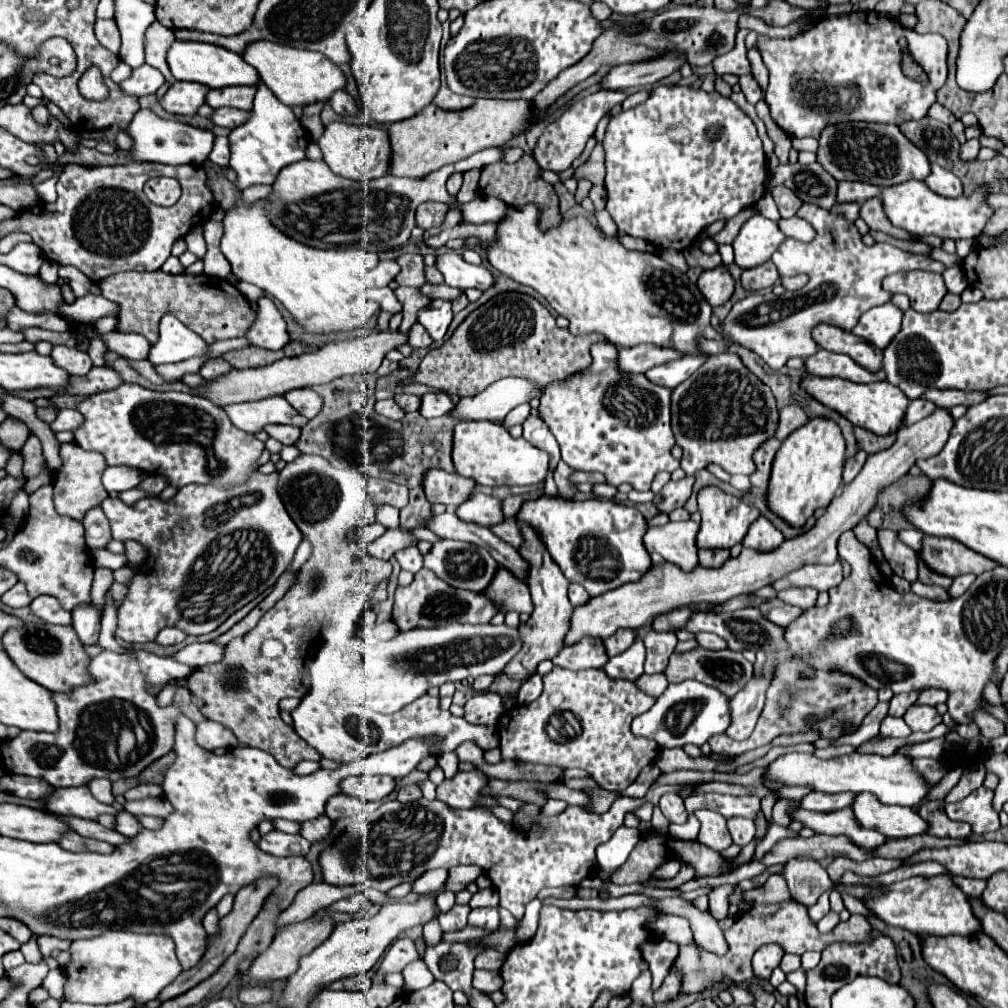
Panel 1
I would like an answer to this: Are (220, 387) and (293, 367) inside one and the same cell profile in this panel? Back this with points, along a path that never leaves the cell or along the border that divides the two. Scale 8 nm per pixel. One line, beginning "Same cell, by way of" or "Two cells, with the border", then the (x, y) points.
Same cell, by way of (256, 380)

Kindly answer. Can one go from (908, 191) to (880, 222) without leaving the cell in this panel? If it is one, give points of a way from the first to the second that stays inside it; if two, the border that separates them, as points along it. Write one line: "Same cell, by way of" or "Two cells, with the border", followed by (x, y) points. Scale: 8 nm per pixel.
Two cells, with the border (880, 197), (885, 216), (889, 219), (889, 222), (893, 226), (907, 230), (909, 234), (916, 237)

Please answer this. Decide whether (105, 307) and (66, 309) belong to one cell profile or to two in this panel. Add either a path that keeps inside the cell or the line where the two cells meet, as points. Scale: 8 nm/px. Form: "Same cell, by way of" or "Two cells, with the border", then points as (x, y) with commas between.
Same cell, by way of (86, 311)

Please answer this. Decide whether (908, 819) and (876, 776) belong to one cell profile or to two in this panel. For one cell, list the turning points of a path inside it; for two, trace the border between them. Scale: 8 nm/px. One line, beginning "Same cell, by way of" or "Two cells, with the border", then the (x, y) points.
Two cells, with the border (854, 794), (871, 793), (874, 794), (874, 797), (877, 797), (877, 800), (879, 802), (888, 805), (913, 807)

